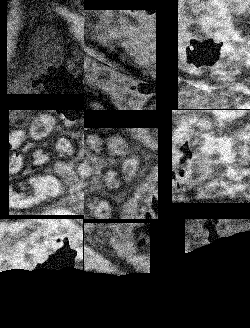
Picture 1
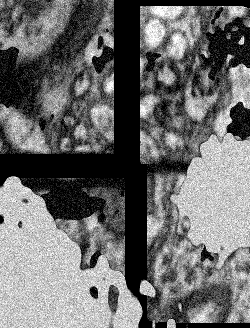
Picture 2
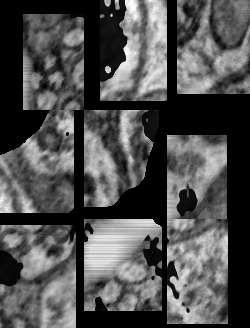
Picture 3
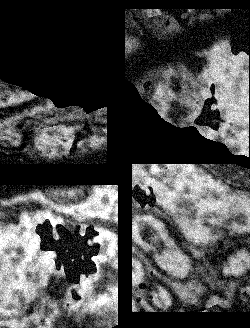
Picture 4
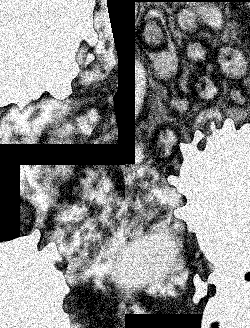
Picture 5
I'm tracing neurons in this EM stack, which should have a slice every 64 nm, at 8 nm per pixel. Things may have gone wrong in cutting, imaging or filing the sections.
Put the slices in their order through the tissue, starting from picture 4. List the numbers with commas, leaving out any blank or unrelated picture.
4, 1, 3, 2, 5

